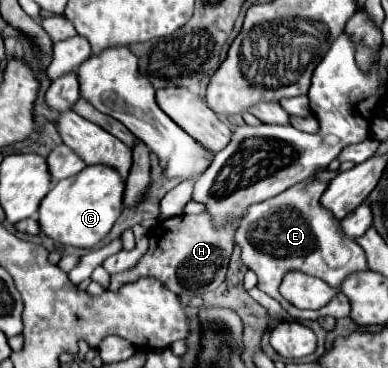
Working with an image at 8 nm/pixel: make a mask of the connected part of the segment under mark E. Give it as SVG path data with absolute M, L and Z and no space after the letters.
M310 175L308 179L288 187L286 191L250 205L242 215L240 227L234 233L234 245L240 247L240 261L258 275L258 289L280 301L280 305L296 319L318 319L326 315L332 315L336 319L348 317L350 303L346 301L346 297L336 295L318 311L296 309L278 293L278 287L288 271L296 269L306 275L320 277L332 287L338 287L346 275L368 269L366 257L362 257L362 249L358 249L358 245L350 237L346 237L340 221L320 205L320 197L326 187L328 183L318 181L316 175Z

